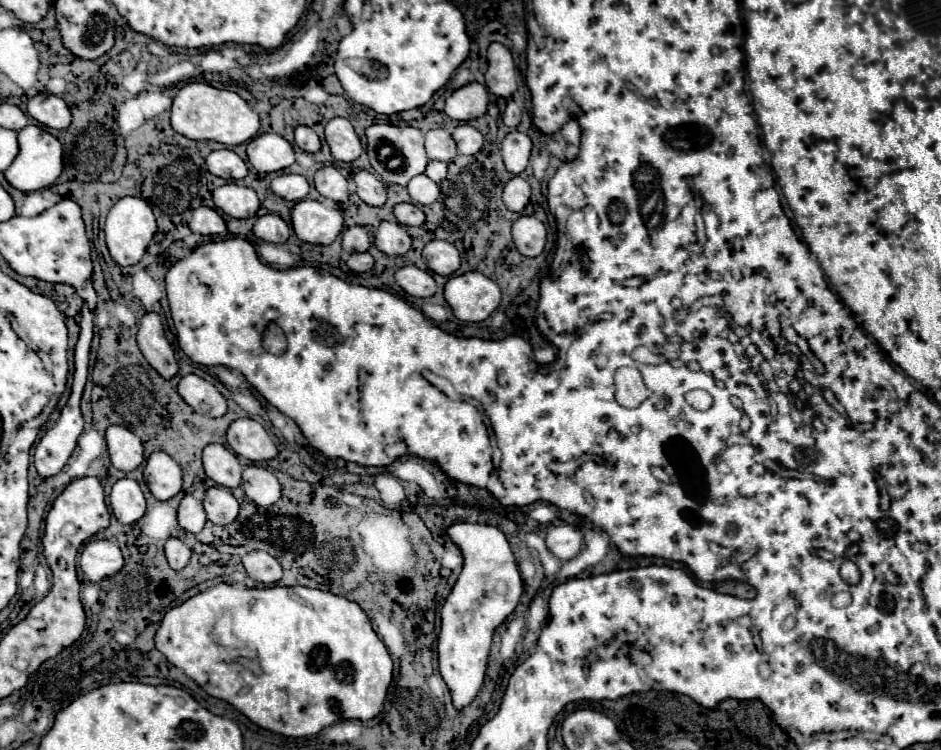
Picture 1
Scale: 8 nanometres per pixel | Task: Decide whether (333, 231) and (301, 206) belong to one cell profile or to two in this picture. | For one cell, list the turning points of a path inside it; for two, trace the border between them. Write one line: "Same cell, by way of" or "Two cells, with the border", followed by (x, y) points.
Same cell, by way of (326, 213)

